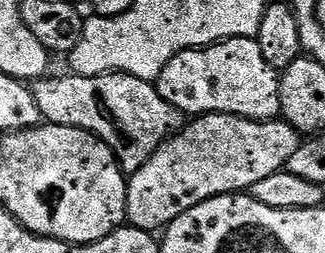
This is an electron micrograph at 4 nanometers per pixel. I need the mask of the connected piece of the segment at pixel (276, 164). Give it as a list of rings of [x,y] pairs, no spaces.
[[[211,112],[208,116],[190,119],[180,132],[176,132],[166,144],[155,150],[155,154],[151,154],[149,161],[138,172],[128,177],[125,211],[128,223],[145,232],[160,233],[171,222],[175,222],[179,214],[187,214],[191,206],[199,206],[199,202],[207,202],[216,196],[231,196],[252,190],[255,182],[282,171],[288,165],[291,154],[299,150],[302,142],[302,133],[296,132],[288,122],[280,118],[248,120],[242,116]]]

